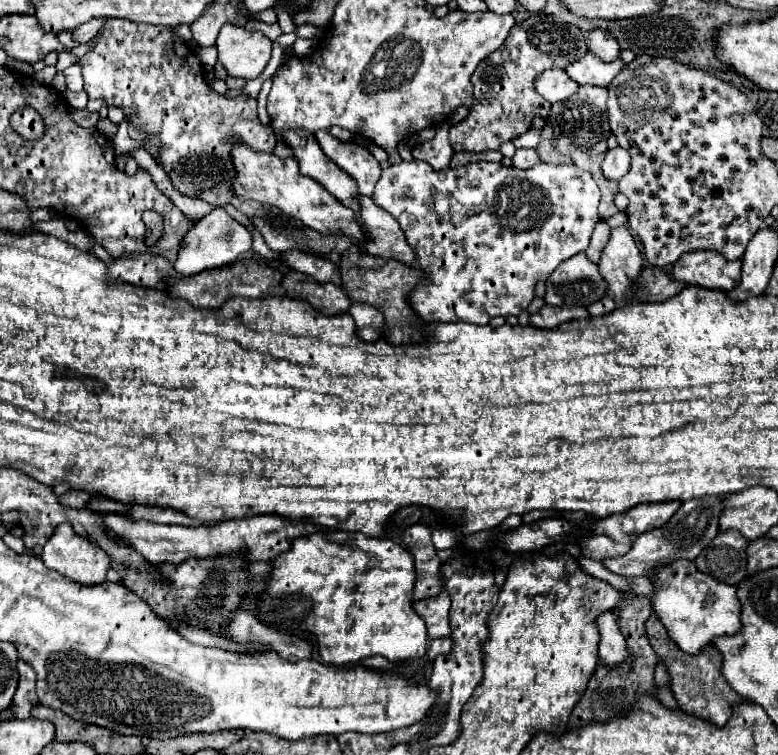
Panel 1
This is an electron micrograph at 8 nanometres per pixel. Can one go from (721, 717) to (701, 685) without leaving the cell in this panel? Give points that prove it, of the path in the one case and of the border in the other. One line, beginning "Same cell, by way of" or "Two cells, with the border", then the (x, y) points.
Same cell, by way of (716, 700)

